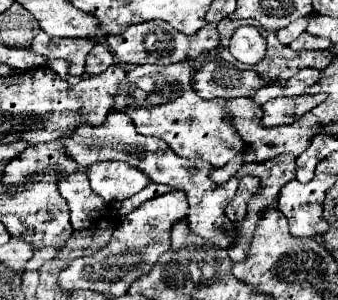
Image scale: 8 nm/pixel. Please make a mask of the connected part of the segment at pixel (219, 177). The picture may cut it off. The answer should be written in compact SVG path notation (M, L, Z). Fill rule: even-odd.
M238 154L238 158L234 158L234 160L230 160L226 166L222 166L222 168L216 168L216 170L212 170L210 172L210 176L212 176L212 182L214 184L224 184L224 182L228 182L240 168L242 168L242 164L244 164L244 154Z

